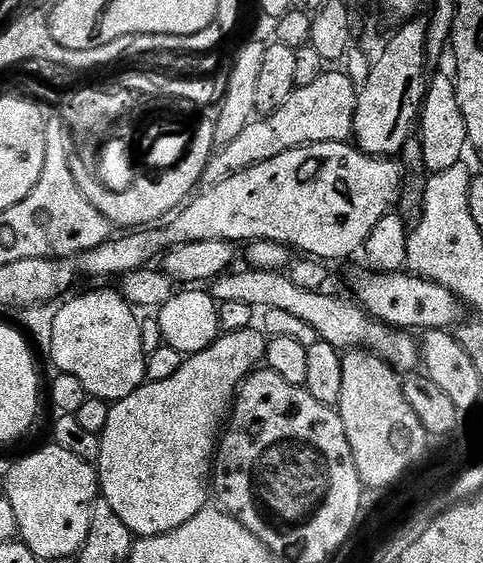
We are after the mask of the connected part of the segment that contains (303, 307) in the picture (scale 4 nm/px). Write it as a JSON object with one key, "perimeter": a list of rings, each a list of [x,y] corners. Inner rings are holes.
{"perimeter":[[[246,267],[246,272],[230,271],[224,276],[218,276],[211,284],[211,295],[220,303],[245,303],[254,310],[287,310],[287,314],[295,314],[302,322],[307,322],[316,330],[318,337],[326,340],[338,350],[365,350],[375,353],[387,361],[392,368],[401,374],[413,374],[421,364],[421,350],[416,339],[412,340],[410,333],[398,330],[374,320],[360,304],[349,300],[336,300],[333,296],[324,296],[324,291],[312,292],[300,288],[284,271],[271,272]]]}

